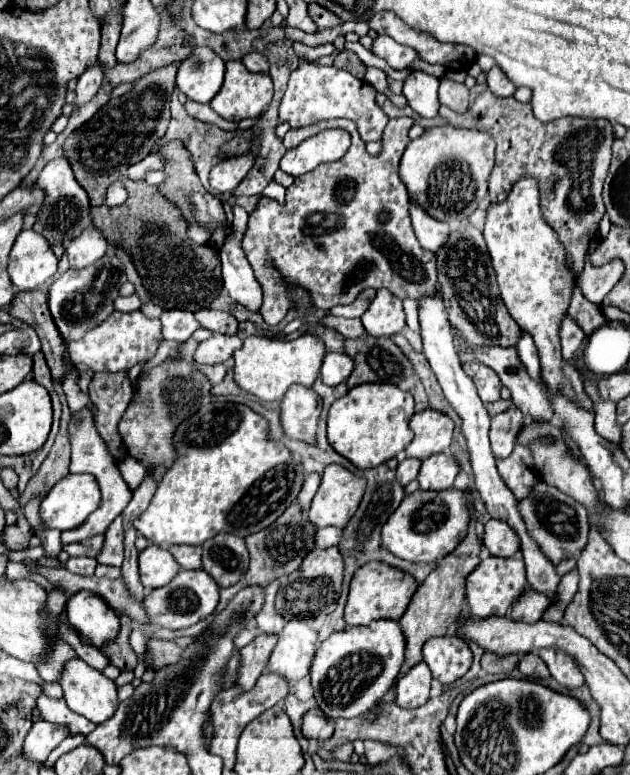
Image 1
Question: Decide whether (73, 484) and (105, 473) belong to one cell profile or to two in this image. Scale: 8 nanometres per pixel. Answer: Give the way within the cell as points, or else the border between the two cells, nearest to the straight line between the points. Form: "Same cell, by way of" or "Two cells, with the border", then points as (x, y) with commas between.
Two cells, with the border (61, 532), (79, 527), (96, 511), (101, 503), (101, 489), (93, 475), (89, 473), (69, 474)

